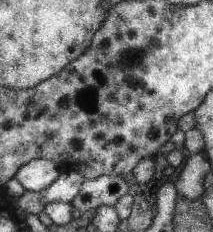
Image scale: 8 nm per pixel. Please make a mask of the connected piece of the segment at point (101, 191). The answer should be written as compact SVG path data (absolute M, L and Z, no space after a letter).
M100 175L93 179L83 180L79 191L70 203L80 212L93 207L113 206L125 193L130 192L130 186L120 176Z

